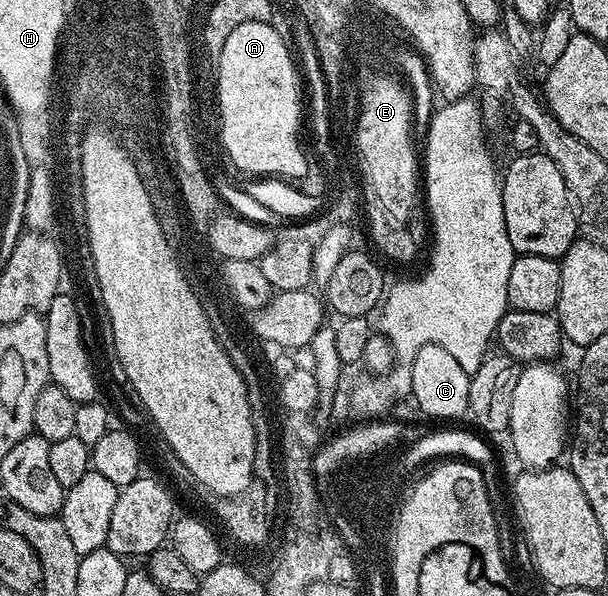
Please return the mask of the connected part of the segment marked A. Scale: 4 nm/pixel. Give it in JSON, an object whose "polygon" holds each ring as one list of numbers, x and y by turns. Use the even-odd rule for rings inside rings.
{"polygon":[[268,22,240,23,224,42,217,70,217,107,222,124,221,146,228,149,238,171,248,175,269,175,286,179,290,173,301,171,299,149,290,149,290,117,300,117,300,104,292,91,292,71,296,61,290,58,291,46]]}

